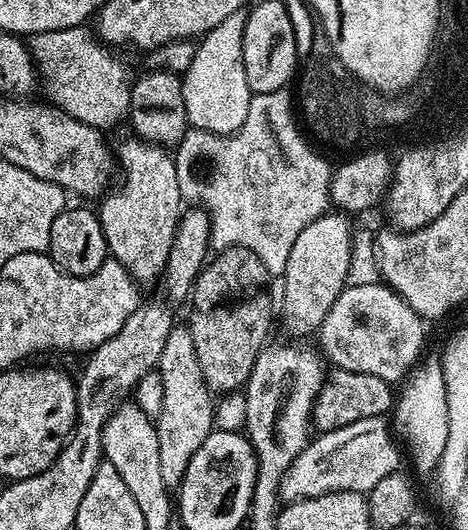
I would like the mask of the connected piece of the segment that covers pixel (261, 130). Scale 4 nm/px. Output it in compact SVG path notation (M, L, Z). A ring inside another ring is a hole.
M284 89L252 94L249 117L245 117L241 129L231 135L214 135L191 127L173 151L177 177L184 185L190 184L203 159L211 166L211 179L205 180L203 187L211 202L212 248L216 252L230 247L249 249L261 257L271 277L282 276L289 249L293 249L301 229L328 214L332 206L332 164L327 164L303 140L304 132L297 122L293 95L289 92Z

